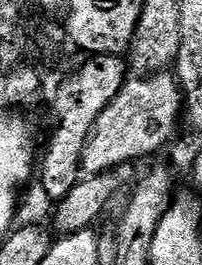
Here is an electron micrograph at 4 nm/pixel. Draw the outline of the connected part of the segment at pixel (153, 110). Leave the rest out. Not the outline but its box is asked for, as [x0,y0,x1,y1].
[83,72,182,175]

